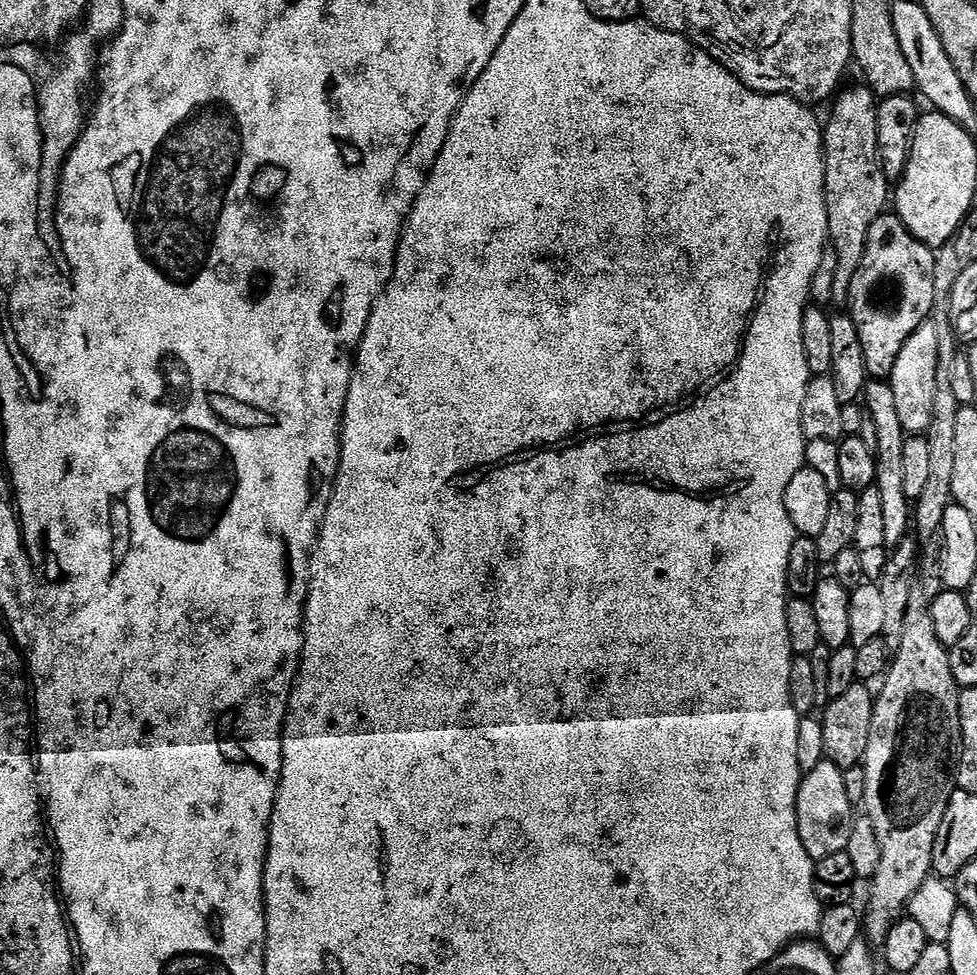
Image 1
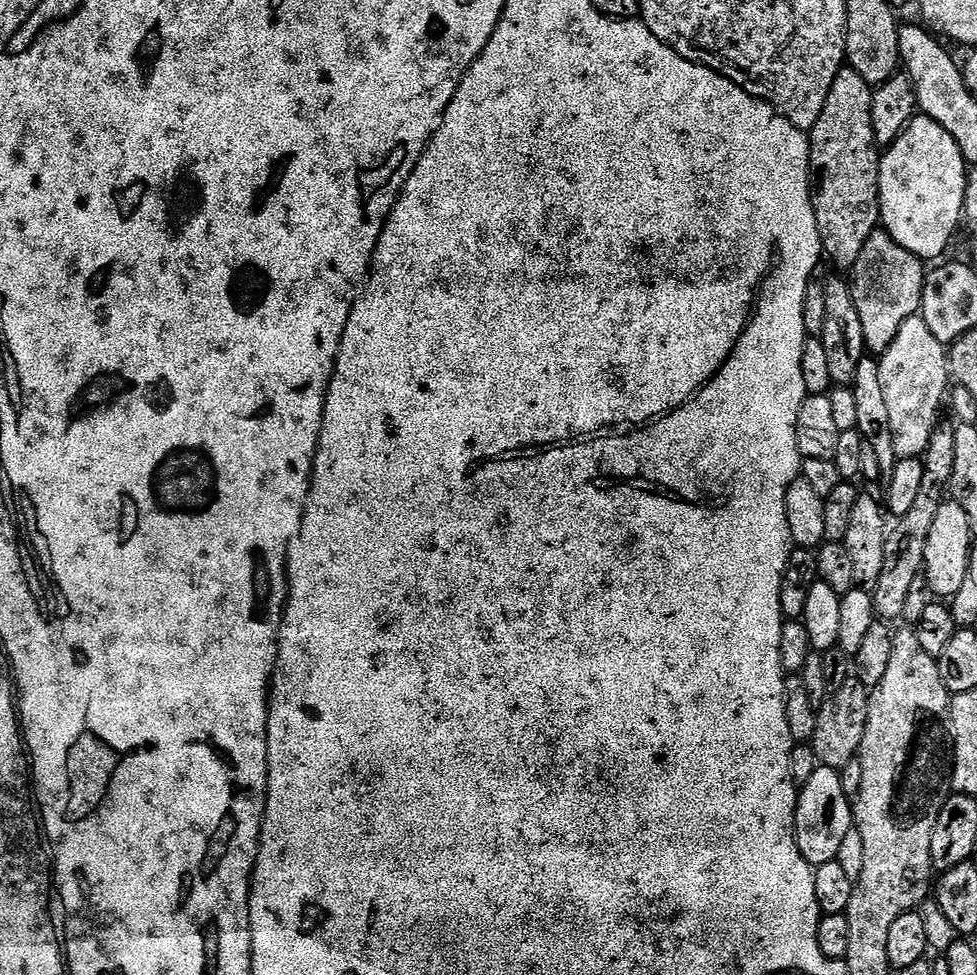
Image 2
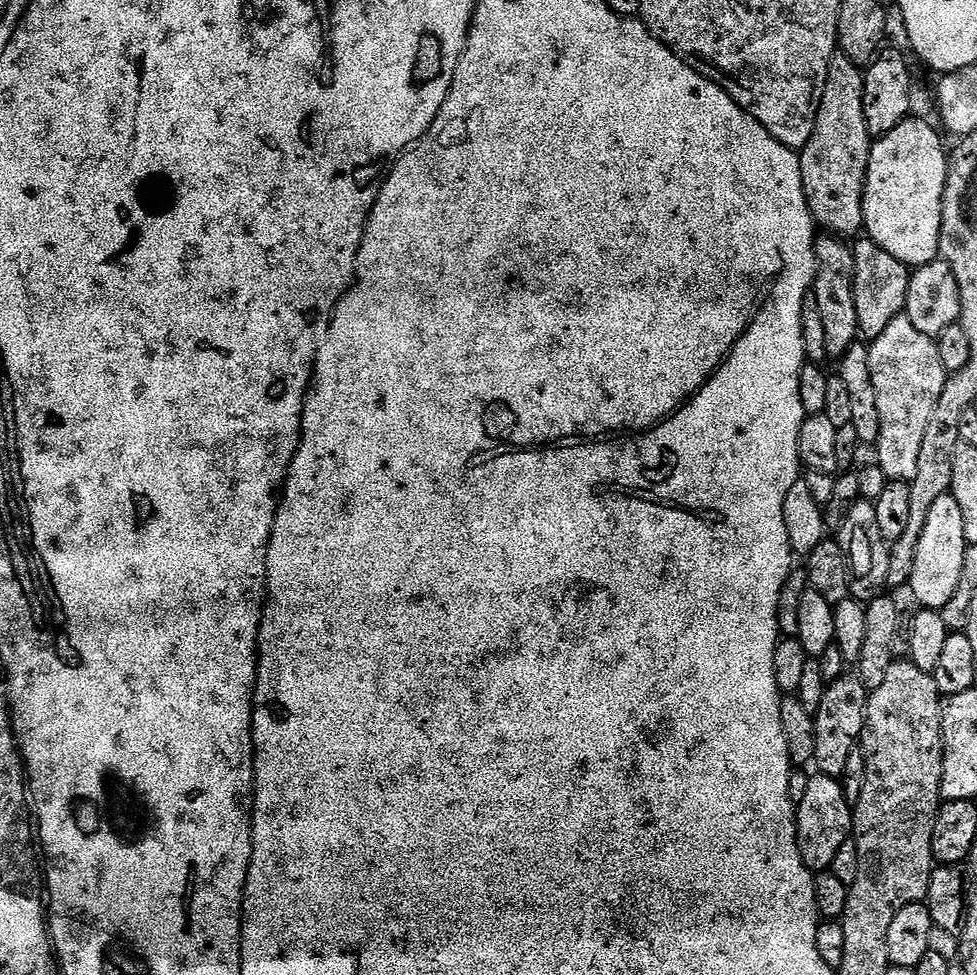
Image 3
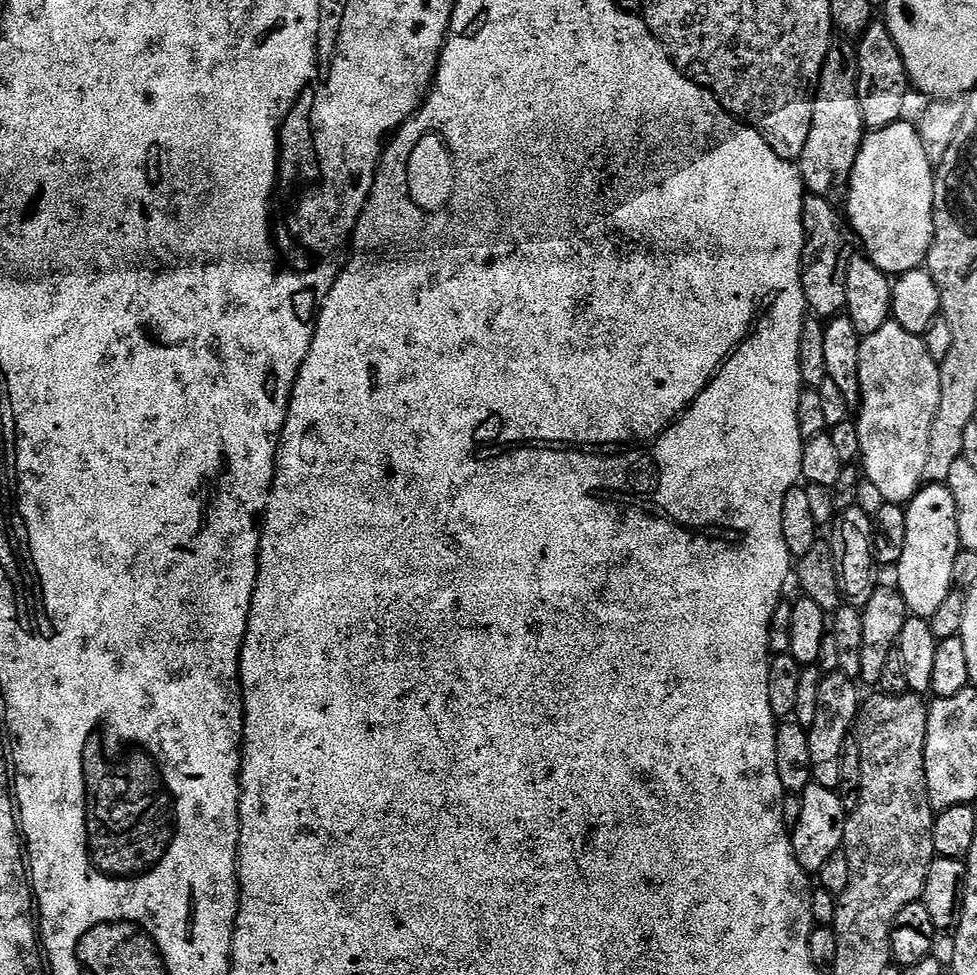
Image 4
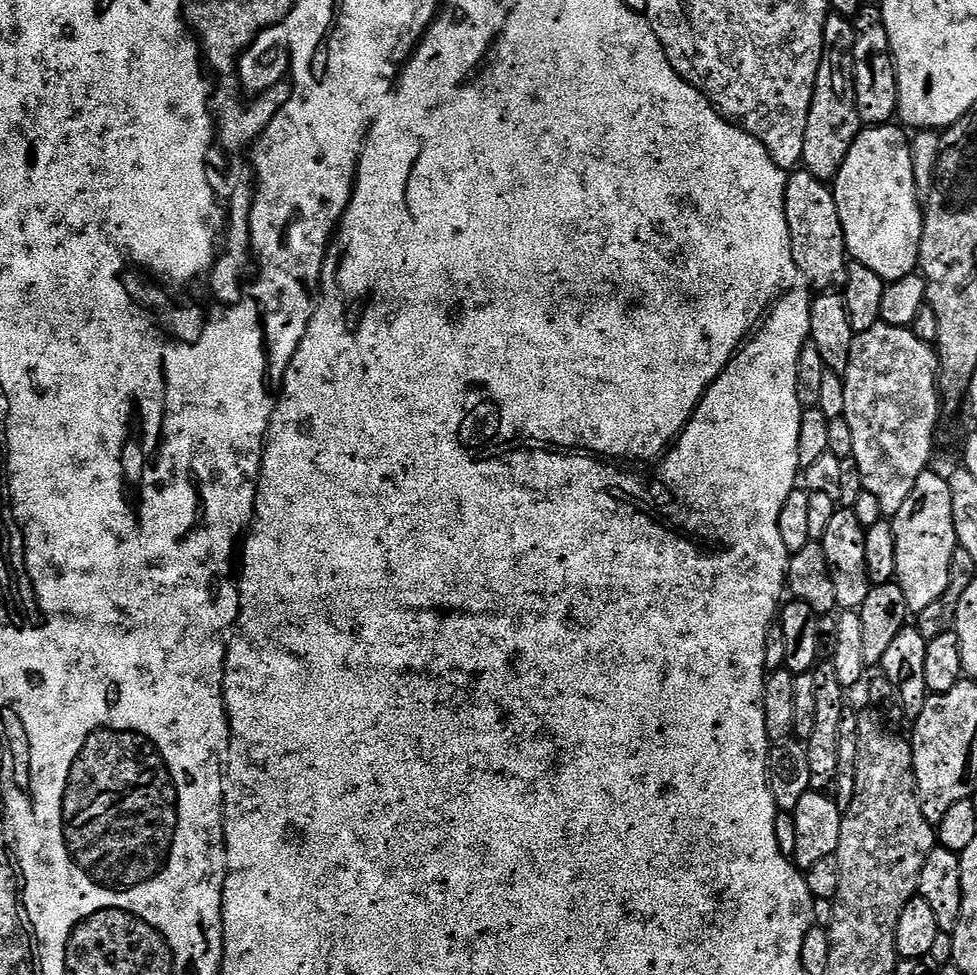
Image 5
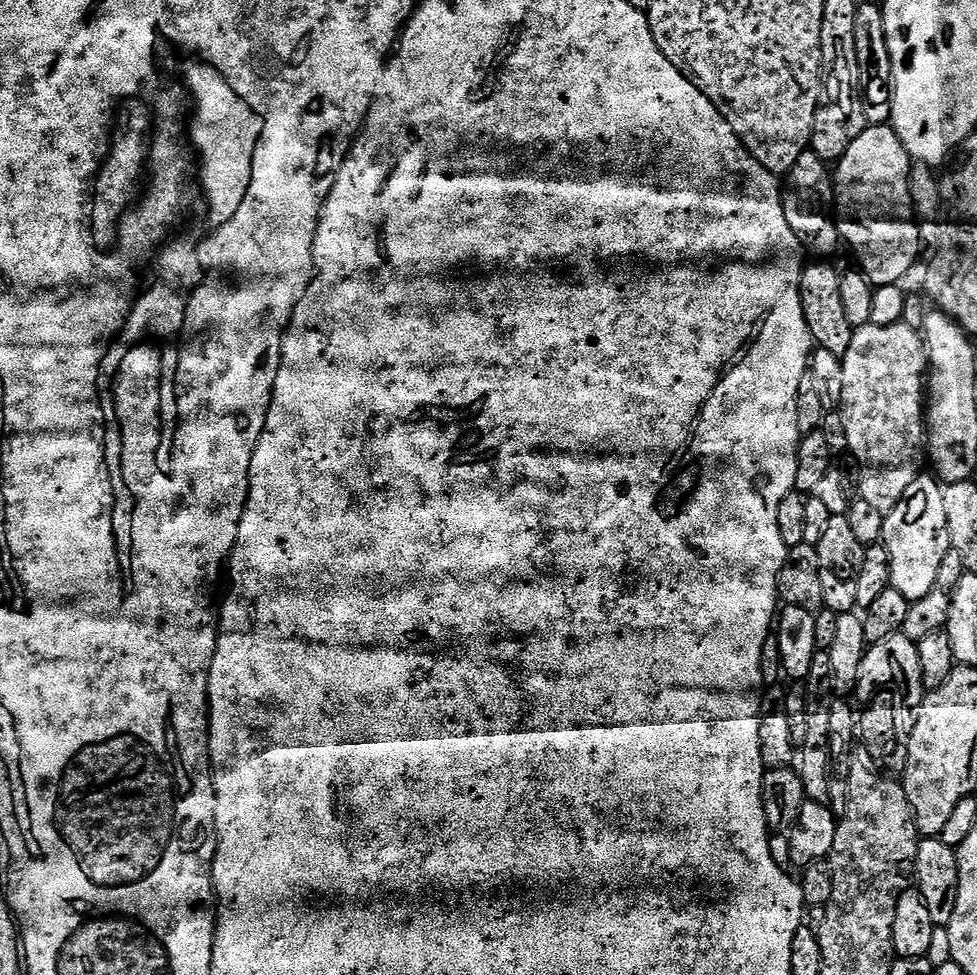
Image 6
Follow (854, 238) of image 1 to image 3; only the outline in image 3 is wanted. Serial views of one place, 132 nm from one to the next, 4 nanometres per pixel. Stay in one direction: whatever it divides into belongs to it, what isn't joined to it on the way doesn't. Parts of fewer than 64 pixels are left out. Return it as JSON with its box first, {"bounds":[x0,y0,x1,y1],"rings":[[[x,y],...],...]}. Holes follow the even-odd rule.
{"bounds":[798,54,874,238],"rings":[[[843,54],[830,58],[814,134],[810,134],[810,142],[798,152],[802,190],[813,221],[825,233],[841,238],[856,238],[864,232],[862,202],[874,138],[868,133],[862,110],[863,85],[864,73],[850,58]]]}

